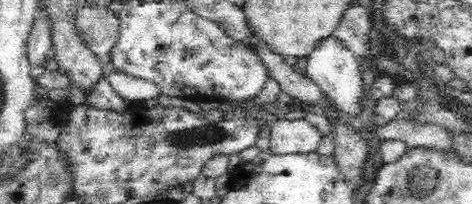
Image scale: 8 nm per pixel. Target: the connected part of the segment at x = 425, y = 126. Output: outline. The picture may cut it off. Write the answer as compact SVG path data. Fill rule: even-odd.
M398 116L384 126L372 128L374 136L380 139L400 139L408 147L434 146L449 149L452 146L452 132L436 123L415 122Z

